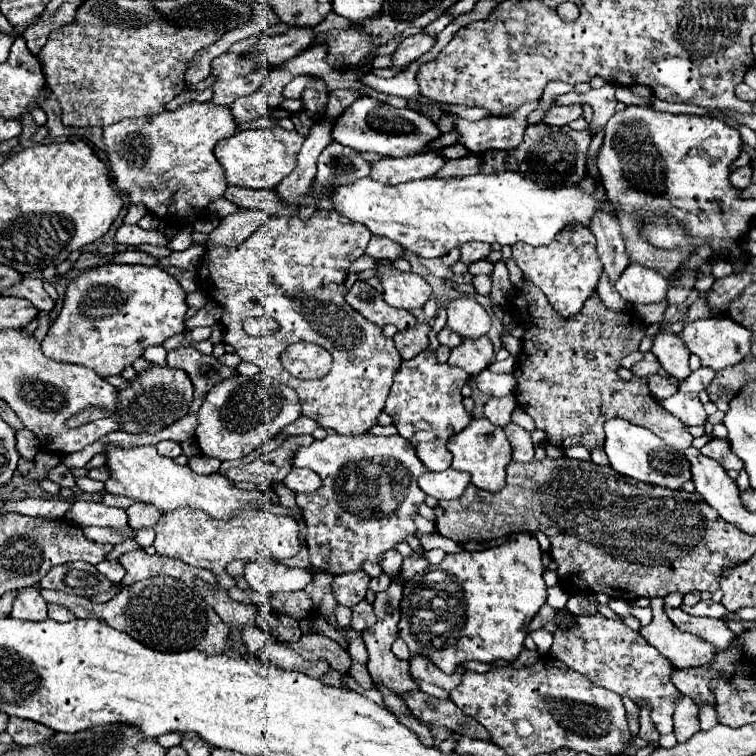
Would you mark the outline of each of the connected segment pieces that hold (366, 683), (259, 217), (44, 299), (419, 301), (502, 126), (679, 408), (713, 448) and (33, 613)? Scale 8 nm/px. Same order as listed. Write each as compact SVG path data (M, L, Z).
M353 662L351 668L349 668L349 676L351 676L355 682L359 682L363 688L373 688L373 686L371 686L371 676L369 676L365 664Z
M259 208L237 210L220 221L219 226L209 234L209 242L221 246L237 246L249 238L271 214Z
M23 278L21 282L17 282L13 286L13 296L17 298L27 298L37 310L53 310L53 300L49 298L49 294L43 288L43 280L35 280L35 278Z
M379 260L377 270L381 272L379 280L383 284L383 298L389 306L413 310L425 306L431 298L431 286L419 274L397 272L387 260Z
M527 102L507 118L481 118L477 122L455 118L453 130L459 134L457 142L473 154L483 154L487 150L513 150L521 144L527 116L537 110L537 106L537 102Z
M675 392L673 396L665 400L657 400L665 410L669 410L673 416L677 416L685 426L699 426L707 422L707 414L703 410L703 404L699 396L689 396L683 392Z
M713 438L709 444L705 444L701 448L701 454L707 456L707 458L717 460L725 470L741 470L743 468L741 460L737 460L737 456L733 456L733 452L729 452L729 442L727 440Z
M35 586L21 588L15 596L11 616L21 618L21 620L35 620L35 622L45 620L47 618L47 602L43 600L39 588L35 588Z

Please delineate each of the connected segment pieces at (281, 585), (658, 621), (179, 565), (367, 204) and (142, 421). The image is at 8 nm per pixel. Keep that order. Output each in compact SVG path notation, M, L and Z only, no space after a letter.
M249 562L245 564L245 580L259 594L277 594L303 590L313 580L313 574L309 574L309 570L289 568L279 562Z
M651 598L653 622L643 626L639 632L641 636L655 646L675 668L697 668L697 666L711 666L715 660L715 648L679 628L673 628L671 620L663 612L663 600Z
M137 548L133 552L127 552L119 558L121 566L127 570L125 578L123 578L123 584L129 586L129 584L135 584L137 580L145 580L145 578L151 578L151 576L159 576L159 574L177 574L177 572L183 572L181 576L185 574L193 574L193 566L181 562L181 560L175 560L175 558L163 558L163 556L149 556L143 548Z
M501 172L501 174L475 174L475 176L463 176L463 178L425 178L415 182L405 182L397 186L383 186L381 182L375 182L371 178L357 180L357 184L349 184L345 188L337 188L331 196L331 202L335 202L337 210L351 218L353 222L359 222L371 230L371 234L391 238L399 242L405 250L415 252L423 258L439 258L445 256L451 248L459 248L465 242L487 242L487 244L501 244L501 246L513 246L515 242L525 242L531 246L547 246L553 242L557 232L565 228L573 228L575 224L581 224L585 228L591 226L591 218L603 210L617 214L617 206L611 200L599 202L593 194L585 194L579 190L579 186L571 188L543 188L541 184L535 184L533 180L527 180L519 172Z
M151 364L147 370L139 372L133 380L129 380L129 386L119 390L117 396L119 396L117 414L121 432L157 434L159 430L187 416L189 406L193 402L193 384L189 376L179 368Z

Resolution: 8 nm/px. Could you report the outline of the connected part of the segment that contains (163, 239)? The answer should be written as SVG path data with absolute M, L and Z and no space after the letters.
M123 224L117 230L117 242L126 245L155 244L155 246L167 246L169 238L157 230L143 230L138 225Z

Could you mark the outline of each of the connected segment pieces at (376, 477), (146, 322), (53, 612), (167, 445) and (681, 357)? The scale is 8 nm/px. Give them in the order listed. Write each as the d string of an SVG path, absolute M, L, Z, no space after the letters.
M327 436L323 440L315 440L311 446L299 446L293 454L295 468L311 468L323 480L323 486L311 494L297 494L297 506L303 512L303 520L307 524L307 548L311 566L327 570L329 574L345 574L361 570L365 560L379 562L381 554L393 548L397 542L403 542L409 534L415 534L415 524L411 520L417 514L417 504L425 500L425 492L417 486L417 476L427 472L427 468L417 460L413 446L407 444L401 436Z
M105 264L69 282L67 300L41 342L43 354L57 362L81 364L99 376L121 374L147 346L159 346L185 328L185 292L159 266Z
M49 604L49 618L57 620L57 622L71 622L71 620L75 620L73 612L67 610L65 606L59 606L59 604Z
M163 440L157 444L157 450L161 452L161 456L167 458L177 458L181 454L181 446L173 440Z
M659 332L653 338L651 352L659 360L659 364L667 370L669 376L675 376L677 380L683 380L685 376L691 374L689 364L687 364L689 350L687 350L687 346L683 344L683 340L677 334Z

